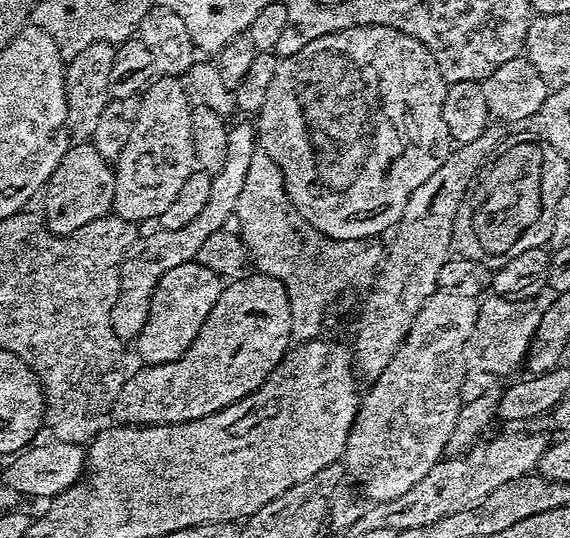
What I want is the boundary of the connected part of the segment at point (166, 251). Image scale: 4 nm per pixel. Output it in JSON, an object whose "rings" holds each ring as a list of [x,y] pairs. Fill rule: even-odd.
{"rings":[[[240,123],[229,126],[228,144],[226,145],[226,161],[222,161],[222,169],[212,176],[210,198],[206,205],[190,225],[182,229],[153,229],[149,235],[141,234],[134,245],[126,253],[120,266],[120,288],[118,301],[114,301],[114,309],[110,309],[110,325],[114,325],[114,333],[119,339],[134,341],[138,333],[142,333],[142,325],[146,325],[146,317],[150,313],[150,301],[154,297],[154,289],[170,269],[183,263],[191,263],[199,256],[202,245],[210,237],[210,233],[218,233],[224,229],[230,216],[236,214],[238,196],[242,194],[242,184],[246,181],[246,172],[250,169],[250,161],[258,154],[258,131],[255,126]]]}

